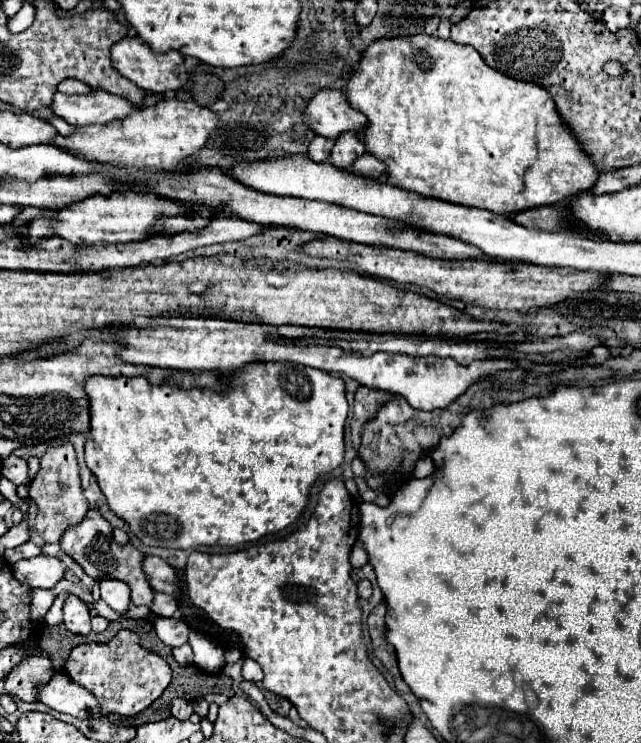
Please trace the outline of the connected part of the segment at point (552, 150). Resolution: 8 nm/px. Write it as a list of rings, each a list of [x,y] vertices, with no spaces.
[[[413,35],[413,37],[397,37],[397,41],[375,41],[363,53],[359,71],[353,71],[353,77],[345,83],[345,95],[347,95],[349,103],[353,103],[353,109],[365,113],[365,117],[369,121],[365,133],[361,133],[359,137],[361,137],[361,141],[365,141],[367,151],[371,155],[385,159],[389,185],[395,185],[395,187],[405,189],[405,191],[419,193],[423,197],[433,197],[433,199],[439,199],[439,201],[465,205],[465,207],[487,209],[491,213],[501,213],[501,215],[515,215],[515,213],[525,211],[525,209],[563,203],[577,193],[591,191],[593,185],[599,179],[597,165],[587,157],[587,151],[577,141],[577,137],[573,137],[569,125],[563,121],[563,117],[555,109],[555,101],[553,101],[549,91],[545,91],[543,87],[533,85],[533,83],[511,79],[511,77],[491,69],[473,47],[457,45],[451,39],[443,41],[439,37]]]

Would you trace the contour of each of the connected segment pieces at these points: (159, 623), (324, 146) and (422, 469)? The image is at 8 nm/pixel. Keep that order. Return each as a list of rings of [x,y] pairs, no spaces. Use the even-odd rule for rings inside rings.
[[[159,617],[155,621],[155,631],[157,631],[157,637],[169,647],[181,647],[183,643],[187,643],[187,637],[189,637],[189,627],[185,625],[185,621],[177,621],[177,619]]]
[[[317,135],[313,141],[311,141],[311,147],[309,147],[309,157],[311,161],[317,161],[317,163],[325,163],[329,159],[329,153],[333,149],[335,141],[333,139],[327,139],[327,137],[321,137]]]
[[[421,457],[421,459],[415,463],[411,477],[427,477],[427,475],[433,473],[433,469],[435,469],[433,461],[431,461],[429,457]]]

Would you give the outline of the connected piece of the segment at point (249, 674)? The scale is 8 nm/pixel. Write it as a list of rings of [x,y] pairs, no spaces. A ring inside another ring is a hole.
[[[243,659],[243,677],[247,681],[253,681],[253,683],[259,683],[263,679],[263,671],[259,667],[259,663],[255,663],[253,659]]]

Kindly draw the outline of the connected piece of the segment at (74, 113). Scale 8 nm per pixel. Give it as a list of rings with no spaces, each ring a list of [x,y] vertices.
[[[57,91],[49,109],[75,127],[121,119],[135,111],[135,107],[129,107],[123,97],[105,91],[93,91],[87,95],[65,95]]]

